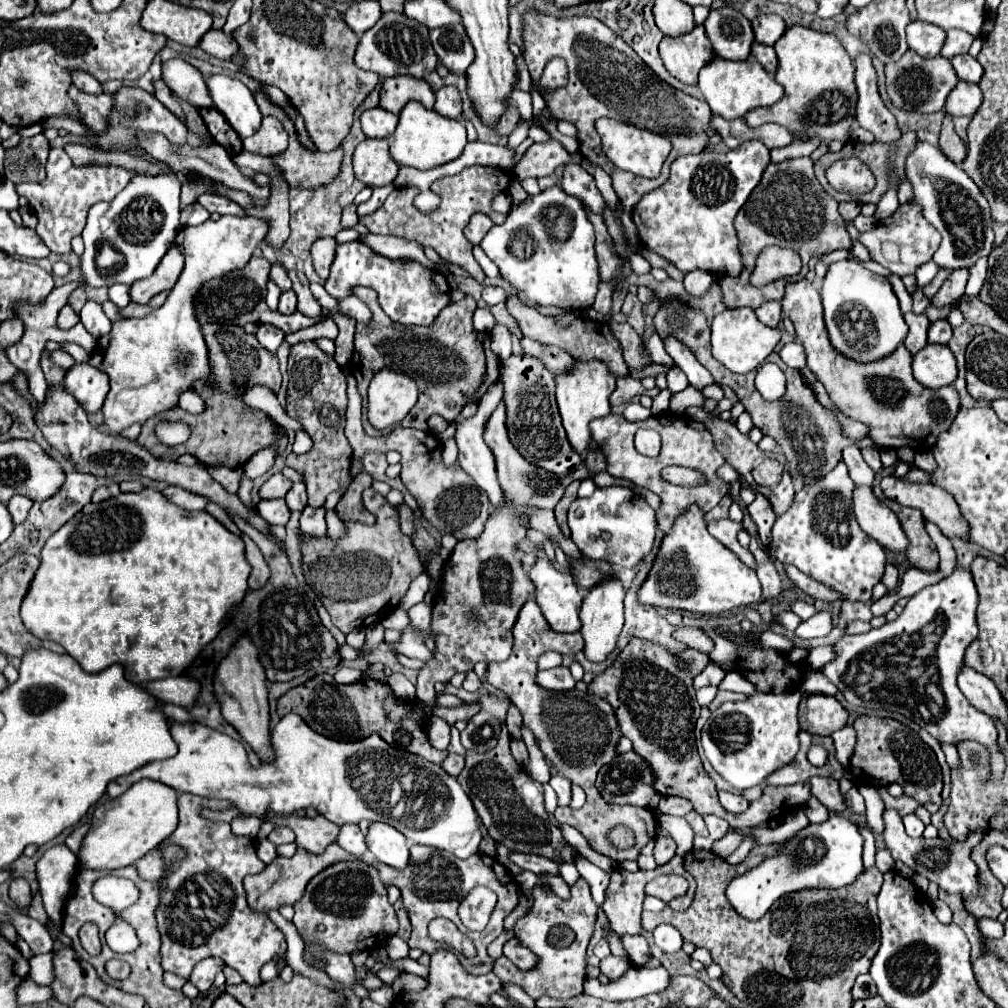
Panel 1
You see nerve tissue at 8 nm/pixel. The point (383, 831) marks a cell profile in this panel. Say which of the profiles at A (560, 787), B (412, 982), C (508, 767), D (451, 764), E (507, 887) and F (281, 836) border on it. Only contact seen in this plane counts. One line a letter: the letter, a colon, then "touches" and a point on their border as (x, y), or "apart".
A: apart
B: apart
C: apart
D: apart
E: touches (390, 865)
F: apart

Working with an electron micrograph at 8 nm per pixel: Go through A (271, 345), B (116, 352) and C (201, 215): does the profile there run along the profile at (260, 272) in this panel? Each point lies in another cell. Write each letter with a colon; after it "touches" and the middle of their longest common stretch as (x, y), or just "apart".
A: touches (273, 325)
B: touches (210, 279)
C: apart

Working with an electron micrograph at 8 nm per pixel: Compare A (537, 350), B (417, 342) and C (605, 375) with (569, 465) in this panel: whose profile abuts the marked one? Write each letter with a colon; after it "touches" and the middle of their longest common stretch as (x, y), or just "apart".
A: touches (539, 362)
B: touches (499, 371)
C: touches (561, 419)

